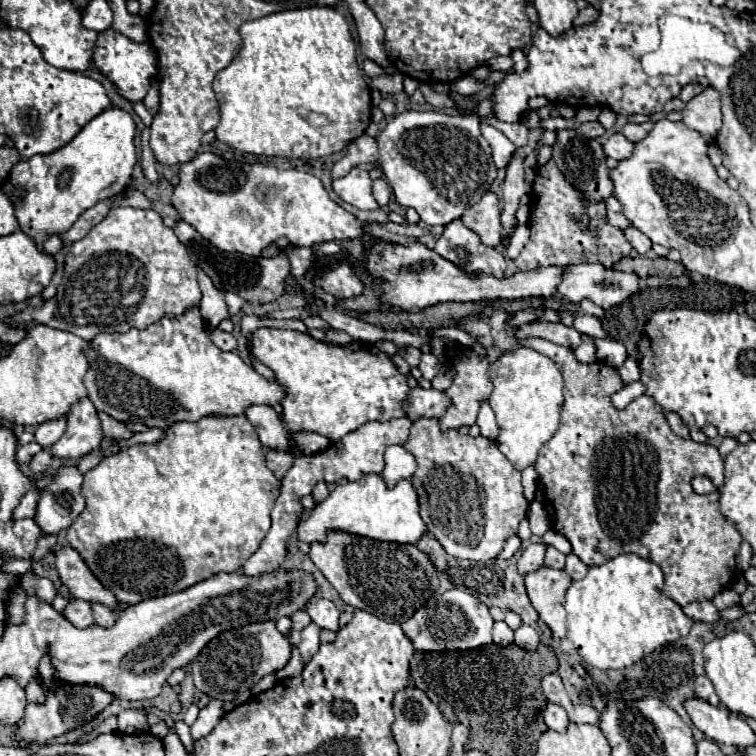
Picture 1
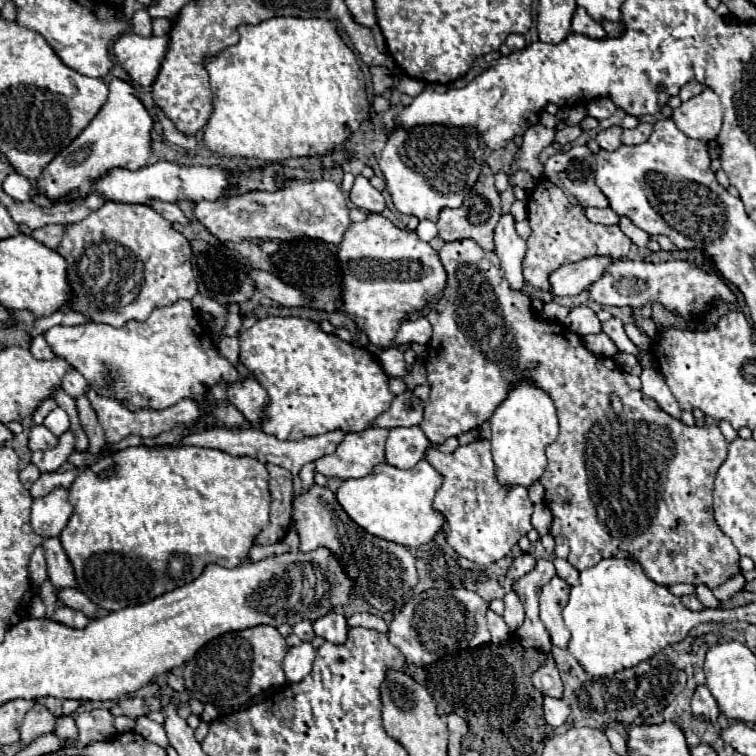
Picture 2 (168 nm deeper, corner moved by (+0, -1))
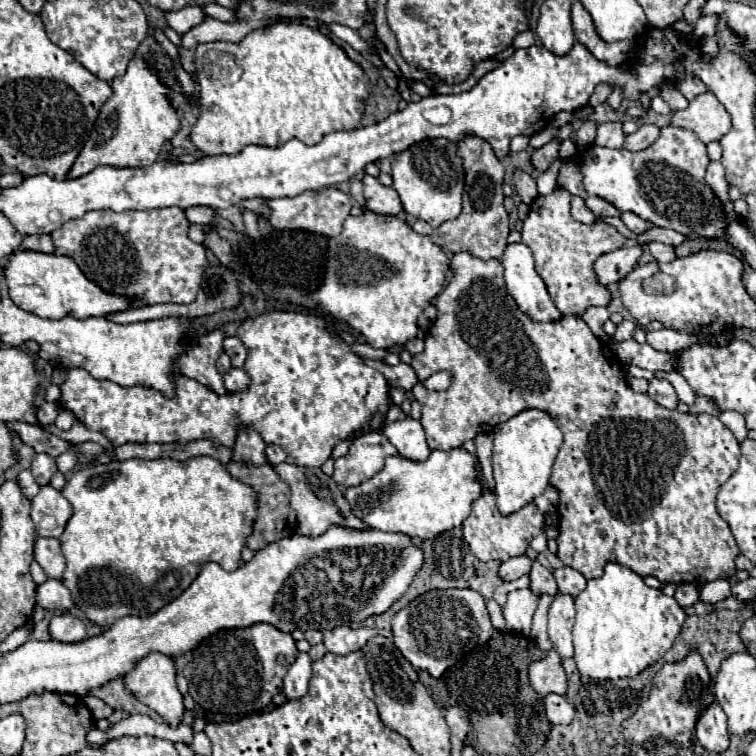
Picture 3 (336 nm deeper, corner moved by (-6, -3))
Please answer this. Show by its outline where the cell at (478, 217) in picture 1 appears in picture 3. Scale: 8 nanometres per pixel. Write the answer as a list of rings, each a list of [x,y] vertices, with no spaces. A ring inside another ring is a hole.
[[[466,134],[458,142],[458,156],[462,158],[464,166],[464,192],[462,192],[462,212],[458,218],[434,228],[432,242],[438,244],[446,252],[468,252],[480,260],[500,258],[506,248],[508,238],[508,214],[504,210],[504,194],[502,194],[502,182],[504,182],[504,166],[494,156],[494,150],[490,144],[478,136]]]

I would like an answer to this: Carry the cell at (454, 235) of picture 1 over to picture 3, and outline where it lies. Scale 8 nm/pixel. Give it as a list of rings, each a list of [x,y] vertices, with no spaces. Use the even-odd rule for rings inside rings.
[[[460,252],[460,254],[454,254],[454,258],[450,260],[450,270],[452,270],[452,278],[450,278],[448,286],[434,300],[434,306],[438,308],[438,318],[434,320],[434,324],[430,326],[430,330],[426,334],[424,352],[416,354],[412,358],[412,362],[410,362],[410,366],[414,368],[418,380],[420,380],[412,388],[412,394],[422,404],[422,420],[420,422],[424,426],[428,446],[432,450],[434,448],[438,448],[438,450],[458,448],[466,440],[474,438],[480,432],[484,432],[484,434],[492,432],[498,424],[502,424],[508,418],[520,414],[522,410],[530,410],[530,408],[544,410],[544,412],[548,412],[554,418],[554,422],[558,424],[558,428],[564,434],[564,442],[562,442],[560,452],[556,456],[556,462],[554,462],[554,468],[552,468],[552,478],[550,478],[550,484],[560,492],[560,506],[558,506],[560,536],[556,540],[558,542],[556,556],[562,560],[564,566],[570,566],[570,568],[578,570],[586,580],[600,578],[602,570],[604,570],[604,566],[608,562],[618,562],[618,564],[634,570],[640,576],[654,576],[660,582],[672,582],[672,584],[678,584],[682,580],[704,584],[704,582],[710,582],[710,580],[734,576],[736,574],[734,558],[740,554],[740,550],[738,550],[738,544],[736,544],[736,540],[732,536],[730,526],[720,518],[720,514],[716,510],[716,494],[718,494],[720,486],[738,468],[740,446],[738,446],[736,438],[732,436],[732,432],[726,426],[722,426],[722,422],[716,416],[708,416],[708,414],[682,414],[678,410],[662,408],[648,394],[636,394],[626,384],[626,372],[624,372],[622,364],[618,364],[618,358],[614,356],[614,352],[610,352],[610,348],[604,344],[604,358],[602,358],[602,342],[592,334],[592,330],[588,328],[588,324],[580,316],[562,316],[556,322],[532,322],[526,314],[522,314],[518,310],[518,306],[514,304],[514,298],[508,294],[506,284],[504,284],[504,268],[502,268],[500,260],[478,260],[476,256]],[[434,372],[448,372],[448,374],[452,374],[452,384],[450,384],[448,390],[432,392],[432,390],[424,388],[422,380],[430,378]]]

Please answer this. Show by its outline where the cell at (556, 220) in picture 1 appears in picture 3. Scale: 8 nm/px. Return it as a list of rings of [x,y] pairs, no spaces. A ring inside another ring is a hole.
[[[556,188],[548,196],[538,196],[522,226],[522,244],[526,244],[536,260],[536,272],[548,286],[548,294],[562,314],[582,316],[592,306],[608,306],[610,290],[598,282],[594,262],[598,256],[618,250],[626,238],[610,224],[582,224],[570,218],[570,192]]]

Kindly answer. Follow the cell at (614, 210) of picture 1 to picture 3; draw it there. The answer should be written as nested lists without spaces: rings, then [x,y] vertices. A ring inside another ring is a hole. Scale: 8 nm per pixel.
[[[572,196],[572,202],[570,202],[570,214],[574,220],[578,222],[584,222],[584,224],[592,224],[596,220],[596,216],[586,208],[584,200],[580,196]]]

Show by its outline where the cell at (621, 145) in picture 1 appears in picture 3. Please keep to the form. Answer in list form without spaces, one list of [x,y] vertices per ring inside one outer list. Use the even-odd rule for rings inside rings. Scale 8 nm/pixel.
[[[606,122],[598,126],[598,134],[594,144],[596,146],[606,146],[606,148],[622,148],[624,142],[624,132],[622,132],[622,122]]]

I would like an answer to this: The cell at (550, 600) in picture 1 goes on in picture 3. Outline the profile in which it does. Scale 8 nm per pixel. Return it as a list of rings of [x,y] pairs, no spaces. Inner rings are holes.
[[[558,594],[548,614],[548,636],[562,658],[574,656],[572,626],[574,626],[574,598]]]

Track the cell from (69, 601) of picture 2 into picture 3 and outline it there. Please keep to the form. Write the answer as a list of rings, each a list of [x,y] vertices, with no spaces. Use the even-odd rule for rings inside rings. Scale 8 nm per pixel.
[[[46,580],[36,588],[36,604],[44,610],[68,610],[74,606],[70,590],[60,580]]]

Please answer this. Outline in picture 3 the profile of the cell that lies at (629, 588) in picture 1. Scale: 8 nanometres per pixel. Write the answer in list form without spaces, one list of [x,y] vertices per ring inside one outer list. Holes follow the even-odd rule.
[[[610,562],[604,574],[590,580],[576,598],[576,624],[572,628],[576,666],[580,674],[594,680],[634,678],[672,648],[684,620],[686,612],[674,598],[646,586],[630,568]]]

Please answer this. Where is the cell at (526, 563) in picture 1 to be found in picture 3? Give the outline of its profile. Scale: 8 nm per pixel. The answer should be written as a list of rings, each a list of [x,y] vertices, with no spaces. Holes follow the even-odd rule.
[[[516,556],[516,558],[510,558],[506,562],[500,564],[500,570],[498,570],[498,576],[506,582],[510,580],[516,580],[520,578],[522,574],[528,574],[530,572],[530,564],[532,560],[528,556]]]

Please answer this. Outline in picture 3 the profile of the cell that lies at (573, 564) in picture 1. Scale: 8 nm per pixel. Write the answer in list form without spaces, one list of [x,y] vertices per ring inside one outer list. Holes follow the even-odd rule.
[[[568,566],[554,570],[554,578],[556,578],[560,594],[570,594],[576,598],[586,588],[586,578],[578,570],[572,570]]]

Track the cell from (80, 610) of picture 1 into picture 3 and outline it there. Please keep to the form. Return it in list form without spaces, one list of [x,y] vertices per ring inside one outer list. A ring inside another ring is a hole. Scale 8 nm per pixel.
[[[54,616],[50,620],[50,638],[58,642],[82,642],[86,638],[86,626],[80,618],[74,616]]]

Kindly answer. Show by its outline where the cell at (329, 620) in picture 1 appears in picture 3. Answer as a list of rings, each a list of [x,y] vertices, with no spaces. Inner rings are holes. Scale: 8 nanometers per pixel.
[[[338,626],[332,630],[324,630],[324,646],[332,654],[350,654],[360,650],[370,636],[383,635],[392,639],[391,630],[380,630],[376,628],[350,628],[350,626]]]

